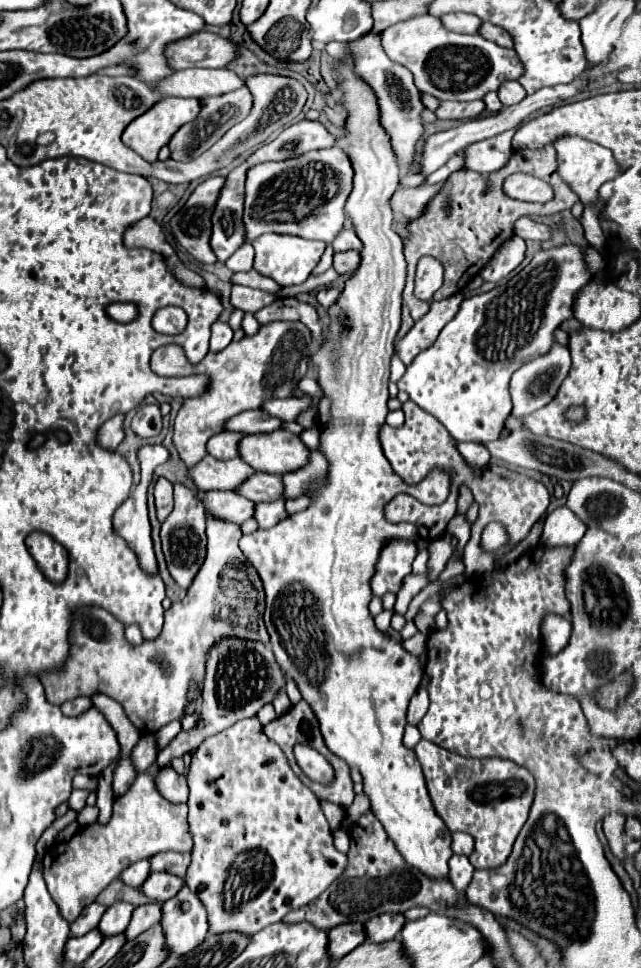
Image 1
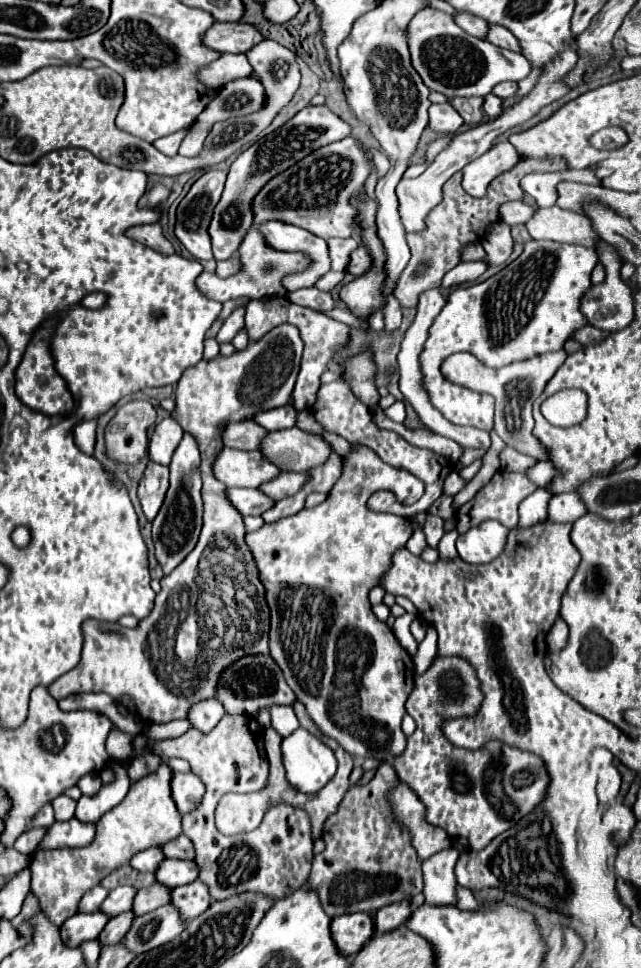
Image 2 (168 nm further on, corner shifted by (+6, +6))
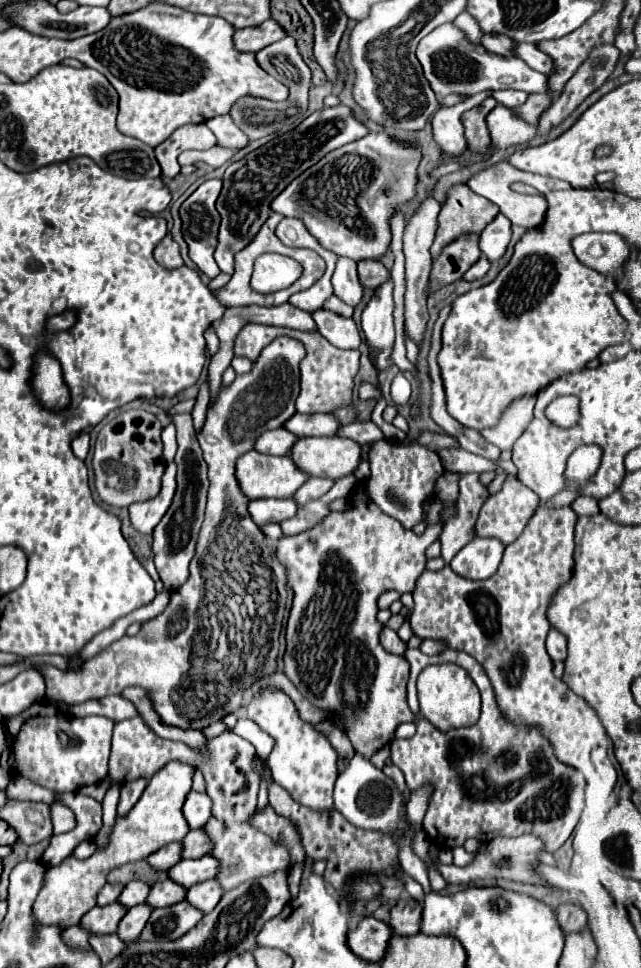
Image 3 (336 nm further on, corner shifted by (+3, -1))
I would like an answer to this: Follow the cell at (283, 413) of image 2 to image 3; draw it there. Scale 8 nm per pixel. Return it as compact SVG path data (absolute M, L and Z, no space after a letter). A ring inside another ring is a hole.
M294 414L288 424L284 424L290 432L300 438L306 436L332 436L338 434L342 424L334 414Z

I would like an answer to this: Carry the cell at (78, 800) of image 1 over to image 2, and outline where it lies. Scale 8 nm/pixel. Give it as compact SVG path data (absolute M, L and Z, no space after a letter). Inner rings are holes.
M61 795L57 799L53 799L53 809L55 809L55 817L57 821L67 821L75 815L75 801L67 795Z

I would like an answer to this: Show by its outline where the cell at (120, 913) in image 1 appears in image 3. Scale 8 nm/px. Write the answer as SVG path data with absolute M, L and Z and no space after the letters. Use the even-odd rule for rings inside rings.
M132 880L128 886L124 886L122 894L118 896L118 902L124 904L126 908L132 908L136 904L142 904L146 902L146 896L150 892L150 886L146 882L140 882L140 880Z

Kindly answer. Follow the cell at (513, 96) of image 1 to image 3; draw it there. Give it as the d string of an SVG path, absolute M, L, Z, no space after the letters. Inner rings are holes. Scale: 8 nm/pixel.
M498 90L492 96L498 100L498 104L508 106L508 108L518 108L528 98L528 94L526 92L520 92L520 90Z

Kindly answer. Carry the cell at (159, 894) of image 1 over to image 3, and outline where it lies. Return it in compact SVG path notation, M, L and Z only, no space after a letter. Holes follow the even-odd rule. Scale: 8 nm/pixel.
M206 854L196 860L180 860L180 864L176 864L176 868L170 868L168 874L172 880L190 888L192 884L214 878L218 874L218 868L220 868L218 858L214 858L212 854Z

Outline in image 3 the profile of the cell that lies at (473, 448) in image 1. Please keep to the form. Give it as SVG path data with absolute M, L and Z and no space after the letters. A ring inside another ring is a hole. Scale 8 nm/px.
M352 422L352 424L346 424L338 434L348 436L356 442L376 442L384 439L380 428L374 422Z

